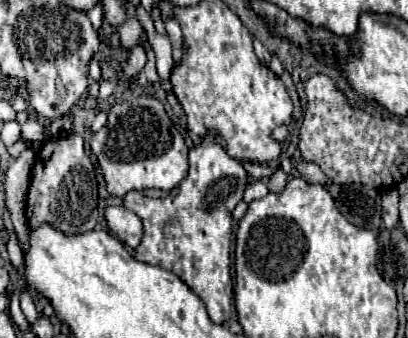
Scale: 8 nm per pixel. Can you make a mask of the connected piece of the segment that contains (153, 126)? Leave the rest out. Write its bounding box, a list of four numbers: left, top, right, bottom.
[92,96,188,196]

